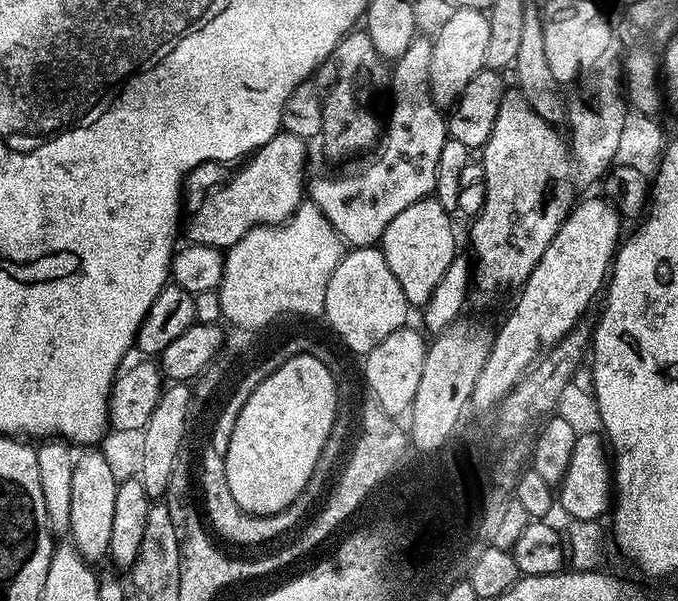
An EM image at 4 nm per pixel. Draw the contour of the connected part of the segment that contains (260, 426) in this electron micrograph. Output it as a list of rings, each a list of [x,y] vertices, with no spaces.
[[[302,355],[292,357],[279,366],[250,394],[230,435],[230,448],[224,454],[226,482],[230,486],[230,494],[234,494],[234,502],[238,502],[242,510],[259,516],[278,514],[304,493],[304,487],[314,472],[315,463],[335,421],[338,401],[336,384],[337,377],[332,376],[324,362]]]

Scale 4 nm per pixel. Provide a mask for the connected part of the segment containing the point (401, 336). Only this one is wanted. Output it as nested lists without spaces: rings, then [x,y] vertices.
[[[412,326],[394,330],[394,334],[382,338],[382,342],[378,342],[378,346],[374,346],[374,350],[370,350],[363,357],[364,380],[368,383],[368,392],[381,403],[382,410],[395,418],[401,415],[399,412],[407,413],[411,409],[414,394],[418,394],[422,362],[426,362],[428,353],[425,333],[420,332],[415,332]]]

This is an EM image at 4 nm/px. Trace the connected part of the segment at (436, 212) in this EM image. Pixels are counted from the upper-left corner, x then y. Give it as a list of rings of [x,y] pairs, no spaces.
[[[429,198],[414,202],[414,206],[406,206],[406,210],[402,210],[402,214],[398,214],[398,218],[386,226],[382,251],[409,305],[424,305],[430,294],[434,294],[434,286],[438,286],[442,274],[446,274],[446,266],[450,266],[450,262],[457,257],[456,232],[452,229],[452,219],[435,198]]]

